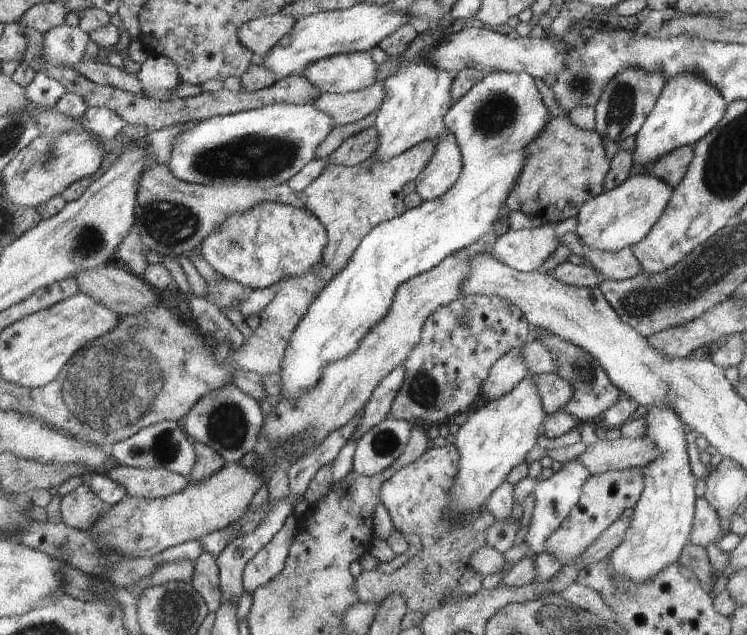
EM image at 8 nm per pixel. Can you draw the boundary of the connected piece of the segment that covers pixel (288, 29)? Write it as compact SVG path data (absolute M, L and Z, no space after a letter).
M284 13L262 16L247 22L240 29L240 36L258 54L258 58L266 58L272 54L276 45L280 44L295 29L299 19Z

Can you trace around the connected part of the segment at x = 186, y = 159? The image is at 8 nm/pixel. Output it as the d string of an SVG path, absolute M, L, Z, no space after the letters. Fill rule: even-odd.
M316 103L273 104L194 124L175 146L169 167L180 180L189 183L274 188L300 174L334 132L335 118Z

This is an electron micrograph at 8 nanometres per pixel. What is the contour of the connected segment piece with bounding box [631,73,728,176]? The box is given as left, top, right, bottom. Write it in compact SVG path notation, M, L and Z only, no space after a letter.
M686 73L666 80L654 108L636 135L635 148L631 154L633 158L631 176L648 174L644 169L649 165L681 146L693 146L704 138L722 120L727 103L716 88L696 75Z

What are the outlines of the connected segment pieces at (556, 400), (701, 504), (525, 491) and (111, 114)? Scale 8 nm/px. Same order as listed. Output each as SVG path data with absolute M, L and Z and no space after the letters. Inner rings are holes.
M540 373L533 376L546 414L551 415L564 408L573 395L572 385L556 373Z
M697 497L691 543L706 549L708 544L716 545L725 535L714 507L710 506L704 497Z
M575 458L563 463L561 469L547 479L536 479L526 475L513 486L514 503L519 502L522 504L532 493L535 496L535 507L524 541L531 555L539 555L547 550L546 541L561 525L561 522L566 520L572 507L579 501L582 492L581 488L584 486L584 482L590 478L590 475L588 469Z
M90 107L82 122L86 129L110 141L130 126L127 120L108 107Z

